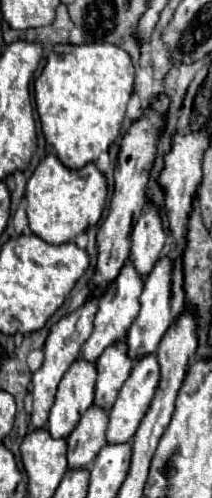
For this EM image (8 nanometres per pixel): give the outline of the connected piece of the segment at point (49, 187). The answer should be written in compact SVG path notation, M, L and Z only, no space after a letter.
M49 154L31 174L25 190L25 200L29 228L33 234L49 244L73 242L75 236L99 222L107 200L107 182L95 164L87 164L79 170L69 170L57 160L55 154Z

